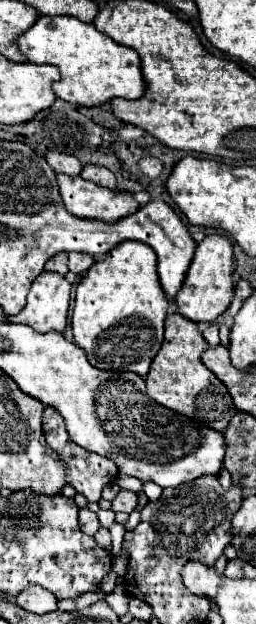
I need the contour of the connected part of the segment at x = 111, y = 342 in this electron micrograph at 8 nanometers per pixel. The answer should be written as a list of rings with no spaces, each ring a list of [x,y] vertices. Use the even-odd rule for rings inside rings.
[[[136,241],[116,245],[106,259],[96,261],[76,287],[72,329],[74,341],[86,351],[90,365],[104,371],[132,371],[146,377],[164,341],[168,297],[156,273],[156,253]]]

